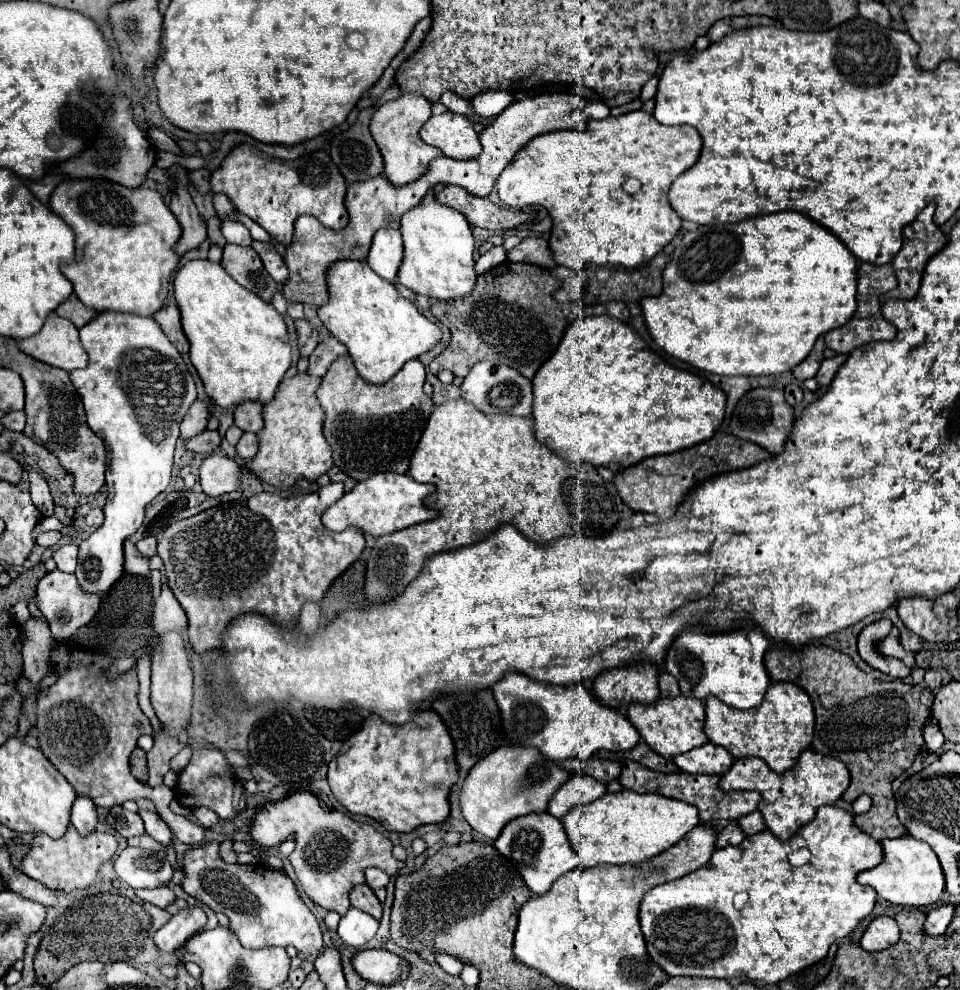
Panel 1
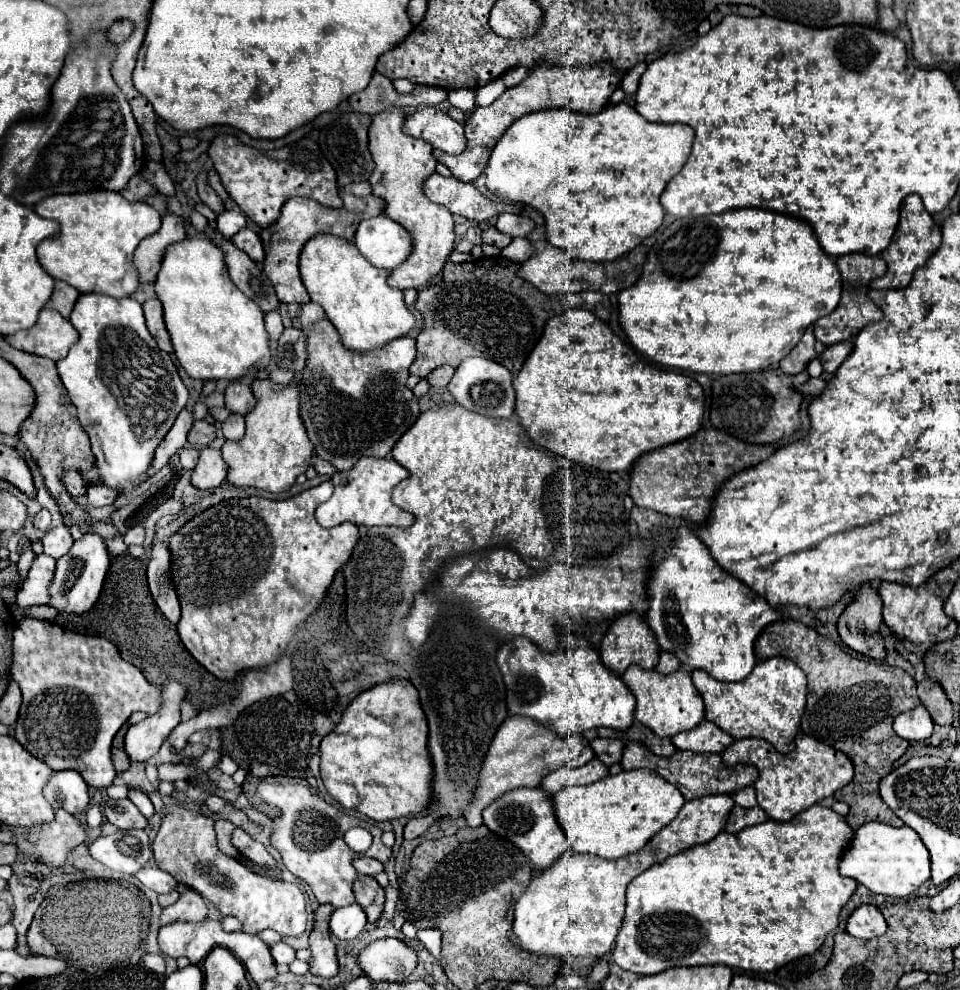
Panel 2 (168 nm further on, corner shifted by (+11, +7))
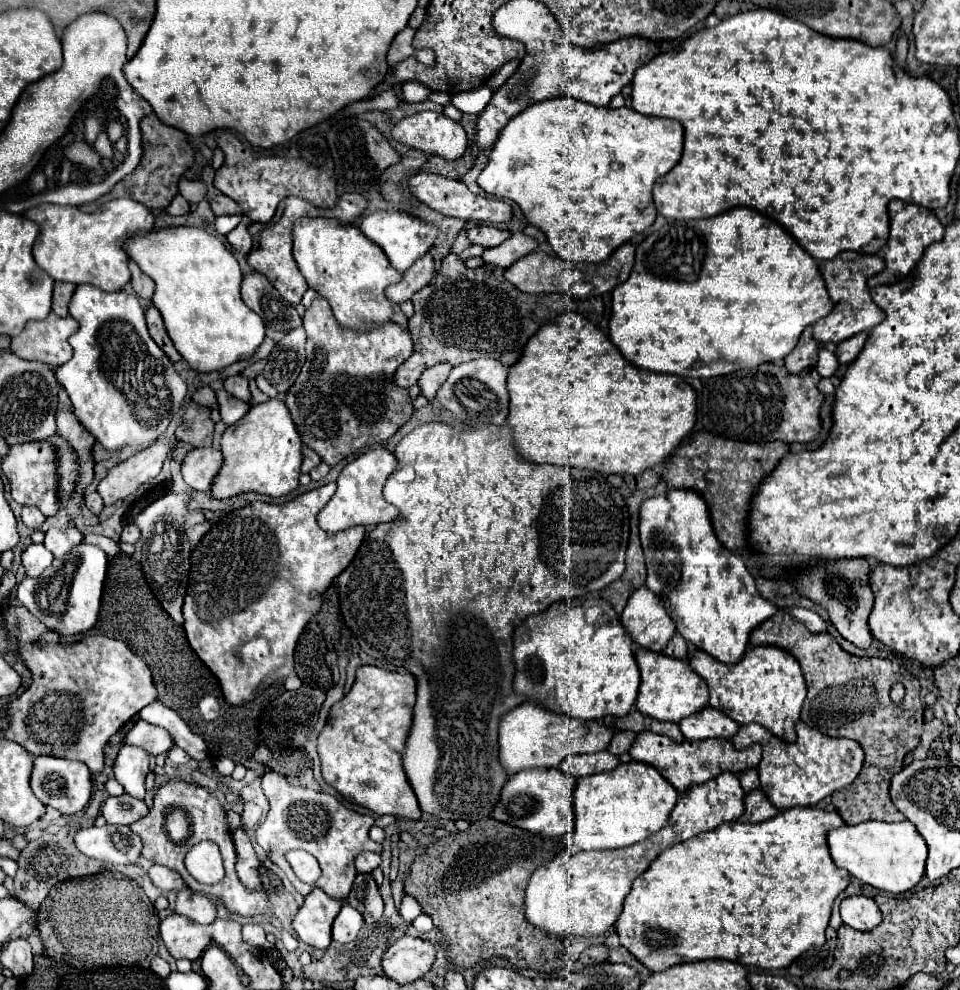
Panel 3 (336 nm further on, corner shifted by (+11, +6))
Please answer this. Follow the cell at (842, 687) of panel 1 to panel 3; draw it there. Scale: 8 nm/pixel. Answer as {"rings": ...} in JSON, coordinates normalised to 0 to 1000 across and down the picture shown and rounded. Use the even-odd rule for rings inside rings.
{"rings":[[[811,614],[803,626],[793,628],[780,642],[780,651],[809,651],[816,657],[822,657],[834,671],[839,689],[841,689],[841,705],[834,715],[834,727],[857,741],[864,743],[880,743],[897,749],[901,758],[901,772],[899,772],[899,784],[893,784],[891,790],[878,798],[872,798],[868,802],[868,812],[878,826],[880,832],[893,832],[897,828],[924,828],[924,830],[936,830],[941,824],[932,818],[928,806],[926,806],[926,790],[930,782],[934,782],[941,776],[943,764],[955,756],[959,739],[961,739],[961,713],[957,709],[957,687],[943,675],[939,675],[930,667],[918,667],[918,665],[895,665],[884,659],[880,659],[872,646],[866,640],[845,640],[836,628],[828,626],[820,614]],[[932,689],[939,689],[943,693],[943,705],[939,711],[928,709],[926,699]]]}

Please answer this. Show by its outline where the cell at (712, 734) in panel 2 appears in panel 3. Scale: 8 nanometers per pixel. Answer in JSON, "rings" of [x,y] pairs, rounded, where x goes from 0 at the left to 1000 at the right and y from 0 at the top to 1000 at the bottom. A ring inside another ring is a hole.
{"rings":[[[734,713],[730,719],[720,721],[707,729],[707,735],[716,747],[732,747],[732,745],[764,745],[770,737],[770,731],[761,727],[755,719]]]}

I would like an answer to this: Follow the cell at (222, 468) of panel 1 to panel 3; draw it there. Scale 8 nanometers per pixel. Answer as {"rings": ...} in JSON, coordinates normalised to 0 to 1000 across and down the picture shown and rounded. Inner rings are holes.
{"rings":[[[222,451],[201,453],[193,459],[193,463],[189,467],[189,479],[191,479],[191,485],[201,495],[218,497],[220,487],[226,481],[226,475],[230,473],[230,469],[232,469],[230,455],[226,455]]]}

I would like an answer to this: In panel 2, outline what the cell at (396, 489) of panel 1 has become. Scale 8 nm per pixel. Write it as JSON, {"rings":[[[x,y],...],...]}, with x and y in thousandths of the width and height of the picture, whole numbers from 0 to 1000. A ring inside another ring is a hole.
{"rings":[[[376,462],[366,476],[353,476],[345,482],[349,488],[349,498],[343,506],[334,508],[328,516],[328,524],[334,532],[349,532],[353,528],[370,528],[380,532],[391,530],[411,530],[411,532],[426,532],[432,528],[432,522],[420,514],[416,514],[407,506],[407,496],[414,488],[424,484],[426,478],[414,468],[405,464],[391,464],[391,462]]]}

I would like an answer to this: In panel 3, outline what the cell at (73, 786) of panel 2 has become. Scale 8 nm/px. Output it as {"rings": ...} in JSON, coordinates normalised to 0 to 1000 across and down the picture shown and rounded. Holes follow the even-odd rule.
{"rings":[[[34,764],[32,798],[49,814],[55,814],[64,822],[84,820],[95,806],[95,780],[82,768],[68,768],[57,764]]]}

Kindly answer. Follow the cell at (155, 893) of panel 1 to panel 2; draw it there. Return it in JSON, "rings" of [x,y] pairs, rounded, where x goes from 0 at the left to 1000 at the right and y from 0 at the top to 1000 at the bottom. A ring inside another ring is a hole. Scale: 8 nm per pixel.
{"rings":[[[149,876],[143,884],[141,884],[149,894],[153,894],[155,898],[159,898],[161,902],[176,902],[184,896],[182,886],[178,886],[176,882],[168,880],[166,876]]]}

